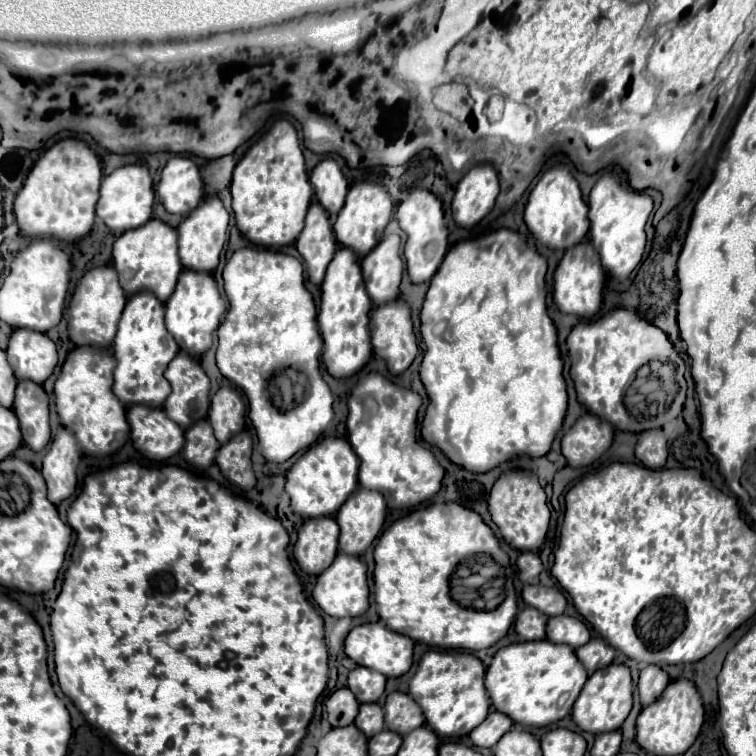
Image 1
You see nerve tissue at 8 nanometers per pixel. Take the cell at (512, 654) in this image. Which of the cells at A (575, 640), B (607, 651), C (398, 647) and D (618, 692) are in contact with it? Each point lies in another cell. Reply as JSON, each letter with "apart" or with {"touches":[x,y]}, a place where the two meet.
{"A":{"touches":[560,643]},"B":{"touches":[581,662]},"C":"apart","D":{"touches":[579,695]}}

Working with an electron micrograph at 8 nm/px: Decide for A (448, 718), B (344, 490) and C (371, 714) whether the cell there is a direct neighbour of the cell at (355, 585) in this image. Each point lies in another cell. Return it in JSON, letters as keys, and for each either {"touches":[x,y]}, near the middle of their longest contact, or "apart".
{"A":"apart","B":"apart","C":"apart"}

